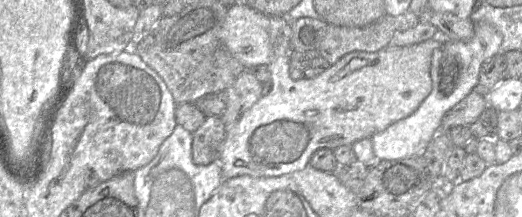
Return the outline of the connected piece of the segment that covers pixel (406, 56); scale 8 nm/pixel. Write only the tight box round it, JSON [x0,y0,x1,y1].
[219,16,444,180]

